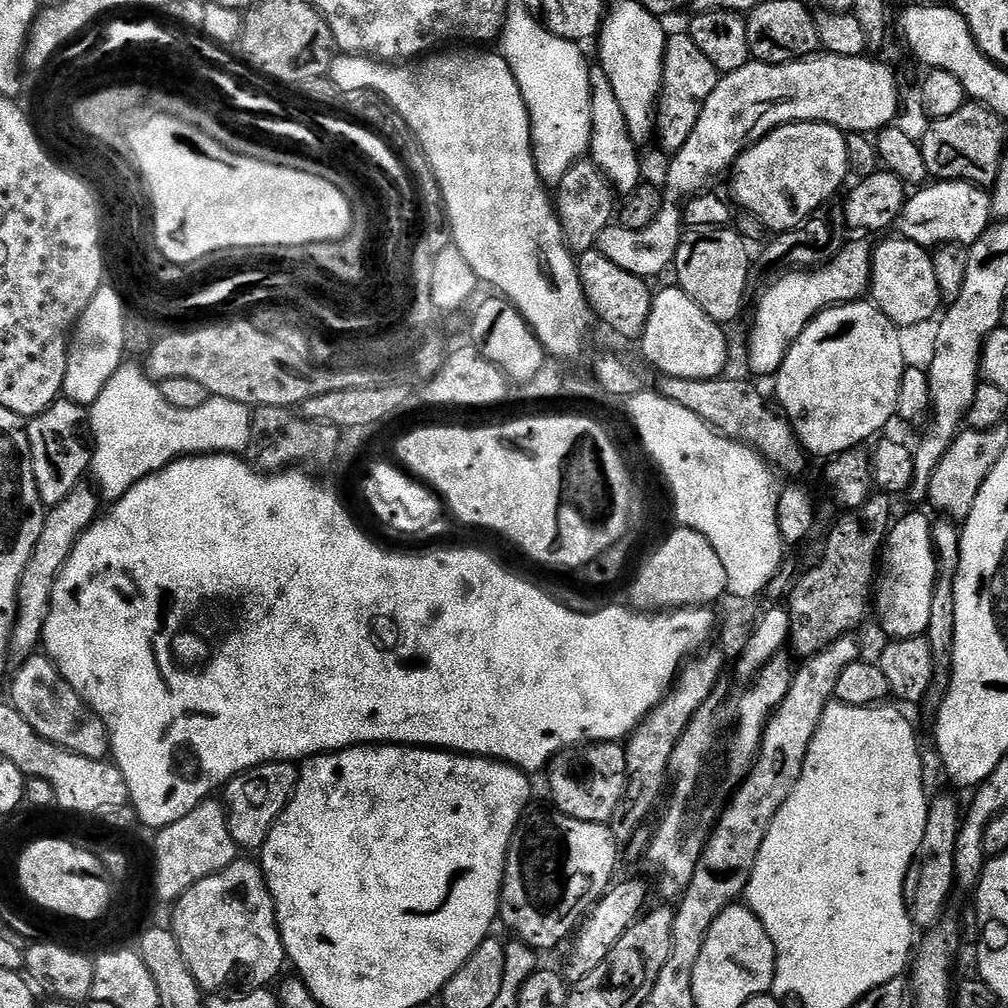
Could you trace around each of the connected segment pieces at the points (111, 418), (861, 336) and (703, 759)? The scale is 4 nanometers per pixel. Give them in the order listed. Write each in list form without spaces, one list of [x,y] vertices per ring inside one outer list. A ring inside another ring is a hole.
[[[131,362],[121,364],[120,368],[95,393],[96,401],[90,404],[90,436],[94,441],[92,448],[91,475],[96,475],[95,487],[105,501],[121,500],[135,484],[142,482],[150,473],[165,468],[181,456],[207,456],[209,454],[244,454],[248,443],[253,443],[253,409],[242,402],[230,402],[221,396],[209,396],[198,410],[178,410],[162,398],[160,385],[148,375],[143,367]]]
[[[871,302],[837,304],[819,312],[790,346],[780,371],[774,377],[779,411],[792,425],[796,439],[805,453],[835,458],[859,449],[871,436],[879,437],[884,427],[896,416],[898,386],[906,367],[901,329],[886,318]]]
[[[788,654],[775,656],[751,681],[749,692],[740,692],[725,700],[719,700],[719,695],[714,694],[686,726],[668,763],[668,805],[656,824],[656,833],[651,833],[646,849],[656,884],[666,899],[675,901],[690,886],[694,870],[698,870],[706,842],[725,804],[748,777],[760,749],[764,728],[792,685],[794,663],[791,659],[793,657]]]

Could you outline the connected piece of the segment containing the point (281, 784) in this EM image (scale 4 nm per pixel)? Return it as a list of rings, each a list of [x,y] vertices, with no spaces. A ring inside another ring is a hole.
[[[279,760],[243,772],[226,785],[222,792],[222,800],[226,805],[230,834],[237,849],[259,850],[264,847],[270,830],[276,825],[276,819],[284,813],[285,806],[294,794],[297,775],[298,768],[295,763]]]

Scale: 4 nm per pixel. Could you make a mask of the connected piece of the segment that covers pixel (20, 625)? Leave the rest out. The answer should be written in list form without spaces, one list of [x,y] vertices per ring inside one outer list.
[[[80,483],[62,502],[51,505],[47,509],[42,526],[42,534],[38,534],[38,546],[34,546],[34,554],[30,554],[30,562],[26,562],[26,570],[22,570],[22,578],[18,582],[18,598],[16,599],[15,626],[12,630],[9,661],[16,666],[35,655],[43,637],[45,620],[51,608],[52,591],[56,579],[66,566],[74,546],[80,541],[84,531],[95,524],[101,515],[102,500],[87,483]]]

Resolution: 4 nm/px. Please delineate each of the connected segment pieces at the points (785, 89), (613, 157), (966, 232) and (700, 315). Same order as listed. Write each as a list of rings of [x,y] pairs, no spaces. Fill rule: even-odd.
[[[817,54],[811,58],[802,60],[791,60],[788,64],[761,64],[759,62],[750,62],[746,66],[742,66],[738,70],[721,75],[718,86],[714,86],[714,94],[710,94],[710,98],[706,98],[706,106],[702,106],[702,114],[698,114],[698,122],[694,125],[693,132],[686,142],[686,146],[682,146],[682,150],[678,150],[669,160],[668,164],[668,188],[666,192],[669,197],[681,196],[687,198],[689,196],[698,196],[701,192],[707,192],[715,189],[716,183],[720,179],[727,177],[732,171],[732,165],[735,164],[737,158],[743,154],[748,145],[761,140],[766,134],[770,134],[776,128],[781,128],[784,124],[799,124],[801,122],[815,122],[818,124],[829,124],[834,126],[840,132],[845,134],[850,132],[863,132],[865,134],[879,133],[880,129],[886,128],[897,123],[896,115],[900,112],[900,84],[896,81],[896,76],[884,64],[879,64],[876,60],[871,60],[871,55],[863,56],[833,56],[831,54]]]
[[[596,66],[590,71],[590,146],[588,156],[602,170],[604,177],[612,184],[613,192],[621,197],[628,196],[642,183],[638,146],[626,126],[622,106],[614,95],[614,86],[606,78],[603,68]]]
[[[942,180],[929,183],[909,195],[898,221],[898,229],[903,239],[932,250],[941,244],[971,246],[982,238],[992,223],[992,197],[985,189],[965,184],[962,180]]]
[[[678,286],[664,288],[655,293],[650,306],[650,318],[646,330],[640,335],[638,347],[640,352],[657,368],[657,373],[674,378],[691,380],[715,380],[725,375],[724,367],[728,364],[728,336],[721,325],[716,324],[692,301]]]

